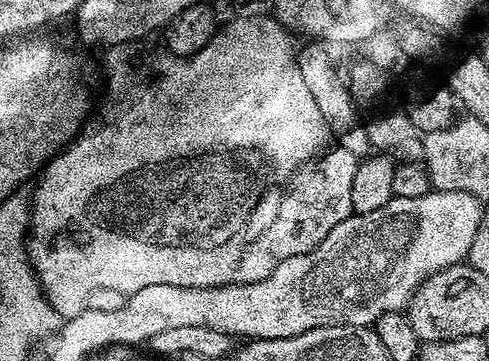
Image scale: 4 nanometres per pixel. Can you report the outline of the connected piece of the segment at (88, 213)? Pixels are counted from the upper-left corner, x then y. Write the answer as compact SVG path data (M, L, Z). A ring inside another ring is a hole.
M274 16L239 17L236 21L229 22L224 29L222 26L216 32L213 40L205 47L201 47L201 51L197 51L191 57L177 57L166 51L158 53L155 49L146 49L146 44L143 43L113 45L106 50L107 98L104 99L103 106L99 109L99 114L96 117L94 114L80 128L74 140L47 162L41 176L38 178L38 181L40 181L39 186L35 189L35 197L32 196L30 198L29 256L31 258L31 266L35 268L35 275L39 278L39 285L43 289L43 294L47 297L47 302L58 311L60 318L76 317L78 313L82 313L88 304L87 293L95 293L98 289L112 289L115 293L123 293L119 295L130 295L141 287L153 287L153 283L169 283L173 287L197 287L200 289L201 287L217 287L218 285L244 285L245 283L253 283L257 279L265 279L271 274L273 267L277 267L285 259L289 259L293 255L308 253L310 249L316 249L321 243L321 239L325 239L325 235L329 235L329 231L333 231L333 227L337 227L337 223L341 223L345 218L351 216L351 193L347 190L347 157L343 157L343 153L327 153L327 157L323 157L323 161L319 161L319 165L307 165L307 161L283 161L283 157L295 157L295 153L291 153L291 149L287 149L287 133L299 133L299 137L303 137L303 141L307 141L307 145L303 145L303 149L315 149L315 153L319 153L319 145L323 145L323 129L327 126L323 122L323 116L313 99L313 95L309 95L309 87L305 87L305 79L301 79L297 53L294 48L291 50L287 37L289 38L288 30L284 29L275 20ZM287 109L295 109L295 113L291 113L291 117L287 117ZM283 117L287 117L287 121L291 121L291 125L295 125L295 121L299 121L299 129L287 129L287 125L283 125ZM251 145L259 145L259 149L255 149L255 153L267 153L267 157L251 157Z

